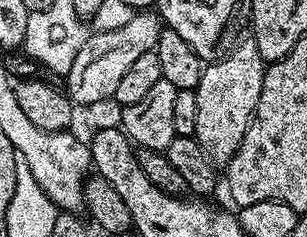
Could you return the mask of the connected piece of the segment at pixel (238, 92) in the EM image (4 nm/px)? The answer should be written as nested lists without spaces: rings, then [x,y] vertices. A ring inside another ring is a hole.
[[[244,38],[237,48],[230,48],[205,63],[202,78],[194,90],[198,98],[196,141],[217,166],[227,165],[234,158],[238,146],[242,146],[242,138],[250,126],[258,98],[262,94],[266,71],[266,61],[262,54],[258,54],[258,46],[251,38]]]

